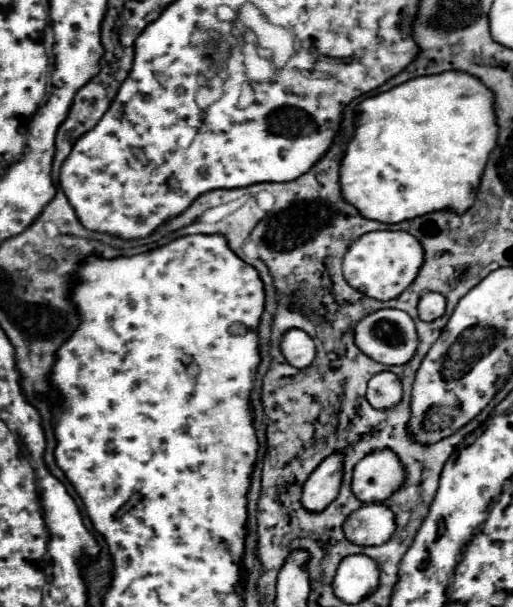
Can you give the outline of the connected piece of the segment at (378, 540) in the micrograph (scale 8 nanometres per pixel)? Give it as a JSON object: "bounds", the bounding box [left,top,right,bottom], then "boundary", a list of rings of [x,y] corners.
{"bounds":[343,503,395,545],"boundary":[[[381,503],[359,507],[343,523],[345,537],[355,545],[383,545],[393,531],[395,515]]]}

